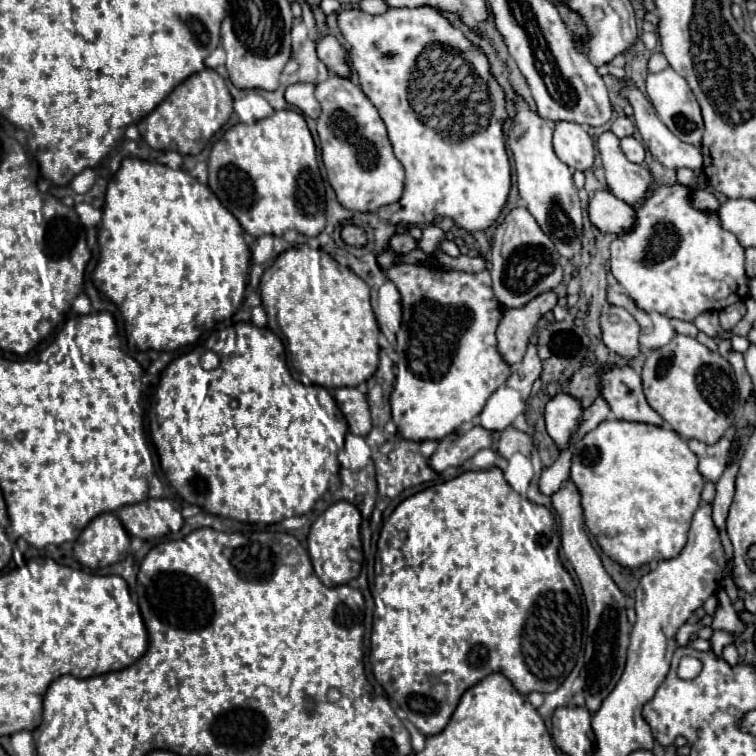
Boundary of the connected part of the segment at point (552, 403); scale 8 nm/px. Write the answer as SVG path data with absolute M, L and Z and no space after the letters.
M559 392L545 404L545 426L547 434L553 438L557 450L565 450L569 446L571 436L577 432L583 416L581 400Z

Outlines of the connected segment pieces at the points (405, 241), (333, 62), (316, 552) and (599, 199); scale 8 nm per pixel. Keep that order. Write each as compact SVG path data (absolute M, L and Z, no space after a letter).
M395 234L389 242L389 246L395 250L395 252L411 252L417 244L415 240L409 236L409 234Z
M327 34L317 38L317 56L337 76L349 76L349 66L345 64L345 52L335 36Z
M345 500L329 506L329 510L313 522L311 532L307 536L309 556L311 556L315 574L319 576L319 580L325 586L347 584L351 578L355 578L359 574L359 568L353 568L357 558L361 558L361 554L363 554L359 524L361 524L359 510L351 502L345 502Z
M599 190L589 200L589 218L601 232L623 234L635 224L635 208L615 198L609 190Z

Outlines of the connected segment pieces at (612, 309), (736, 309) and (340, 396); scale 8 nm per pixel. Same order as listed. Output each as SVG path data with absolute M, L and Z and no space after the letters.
M609 306L609 310L601 316L601 330L605 346L619 354L625 360L631 360L639 354L639 324L637 320L619 306Z
M735 302L731 306L727 306L725 310L719 312L719 322L721 322L721 328L723 330L731 330L739 320L743 320L745 316L745 304L743 302Z
M337 388L333 392L333 398L337 400L349 430L357 436L367 436L371 430L371 414L369 414L369 404L367 396L359 392L357 388Z

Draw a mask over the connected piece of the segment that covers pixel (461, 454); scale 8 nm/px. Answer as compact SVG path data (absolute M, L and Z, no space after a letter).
M471 426L469 430L457 430L441 440L437 452L429 458L435 472L443 472L449 466L459 466L473 458L481 448L491 448L495 434L481 426Z

